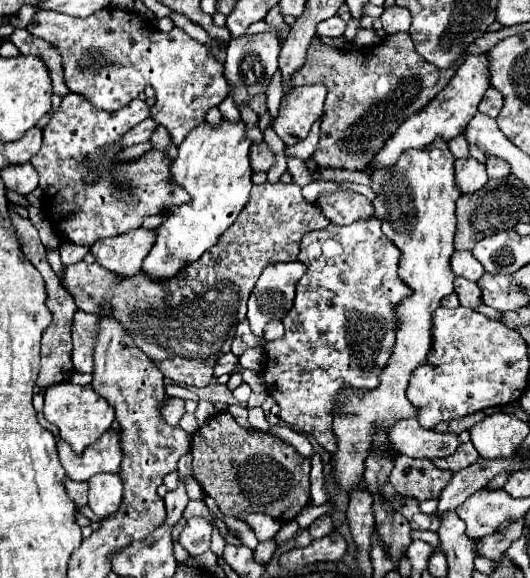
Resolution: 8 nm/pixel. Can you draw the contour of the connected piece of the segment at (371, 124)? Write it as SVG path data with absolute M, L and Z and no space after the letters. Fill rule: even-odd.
M396 33L388 37L386 41L378 43L376 47L364 47L364 49L350 49L342 51L336 47L326 47L318 37L312 39L306 55L306 63L290 77L288 87L306 87L306 85L316 85L322 83L328 91L326 95L326 105L324 105L324 115L322 115L322 131L320 131L320 141L316 151L312 153L312 159L318 167L338 167L338 169L348 169L348 171L366 171L366 163L374 159L374 151L390 139L390 135L398 129L398 123L406 119L406 115L414 115L414 111L420 111L430 103L452 79L454 69L462 59L458 59L450 69L438 69L430 63L426 63L414 49L412 39L408 33Z

